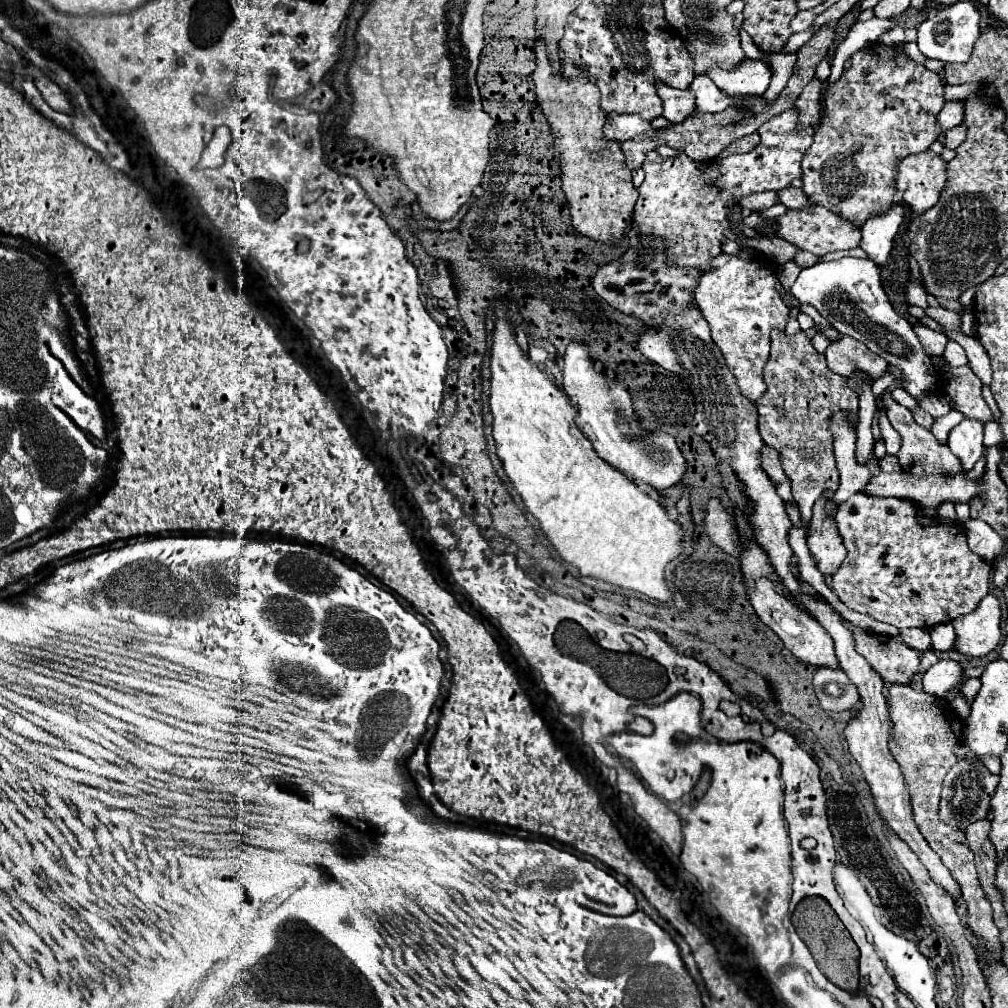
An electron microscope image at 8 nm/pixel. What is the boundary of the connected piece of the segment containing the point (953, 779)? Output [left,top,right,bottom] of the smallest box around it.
[939,759,999,829]

